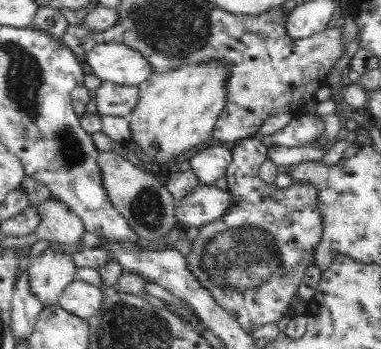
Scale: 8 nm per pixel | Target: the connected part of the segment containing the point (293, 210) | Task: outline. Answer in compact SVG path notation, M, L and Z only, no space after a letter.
M248 137L242 139L239 144L232 149L233 159L227 169L223 185L233 192L233 196L237 196L237 205L233 205L229 209L229 213L225 217L221 217L221 220L209 223L204 226L200 234L193 241L192 252L190 252L186 258L189 267L193 270L193 273L198 277L198 280L211 290L211 293L215 296L217 304L221 305L221 308L225 309L229 315L231 315L239 326L245 331L251 332L254 329L259 329L268 323L277 323L287 313L288 304L291 297L296 291L298 291L299 283L303 279L305 269L309 265L315 264L315 255L317 255L317 249L323 239L323 233L325 233L325 220L323 220L323 213L319 210L318 205L318 193L311 185L292 184L287 189L278 189L276 187L267 188L261 178L259 178L259 167L267 159L267 146L261 138Z

